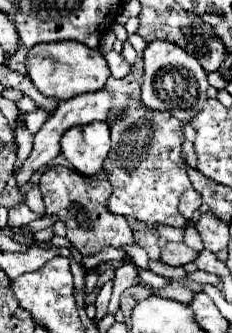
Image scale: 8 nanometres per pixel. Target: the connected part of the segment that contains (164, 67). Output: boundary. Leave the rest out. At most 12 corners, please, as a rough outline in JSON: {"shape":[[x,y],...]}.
{"shape":[[169,41],[143,53],[141,99],[191,121],[207,101],[207,73]]}

